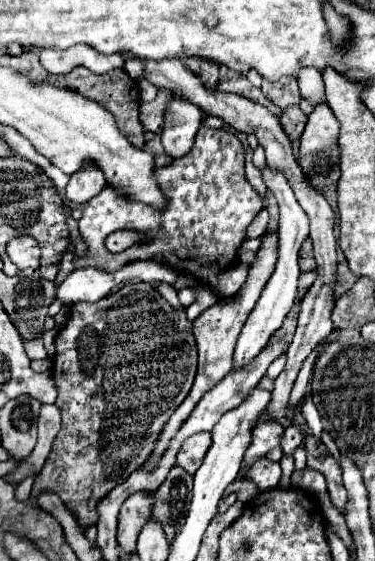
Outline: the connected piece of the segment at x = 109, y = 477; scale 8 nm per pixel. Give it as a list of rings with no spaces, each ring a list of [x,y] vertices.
[[[126,283],[98,303],[74,305],[68,323],[56,337],[52,371],[58,387],[56,405],[62,411],[62,429],[42,473],[34,479],[30,503],[38,507],[36,497],[52,491],[62,499],[80,527],[86,529],[96,525],[98,501],[118,483],[126,481],[128,475],[142,467],[152,455],[166,421],[190,393],[196,365],[198,351],[192,335],[192,321],[188,321],[186,313],[176,311],[150,283]]]

